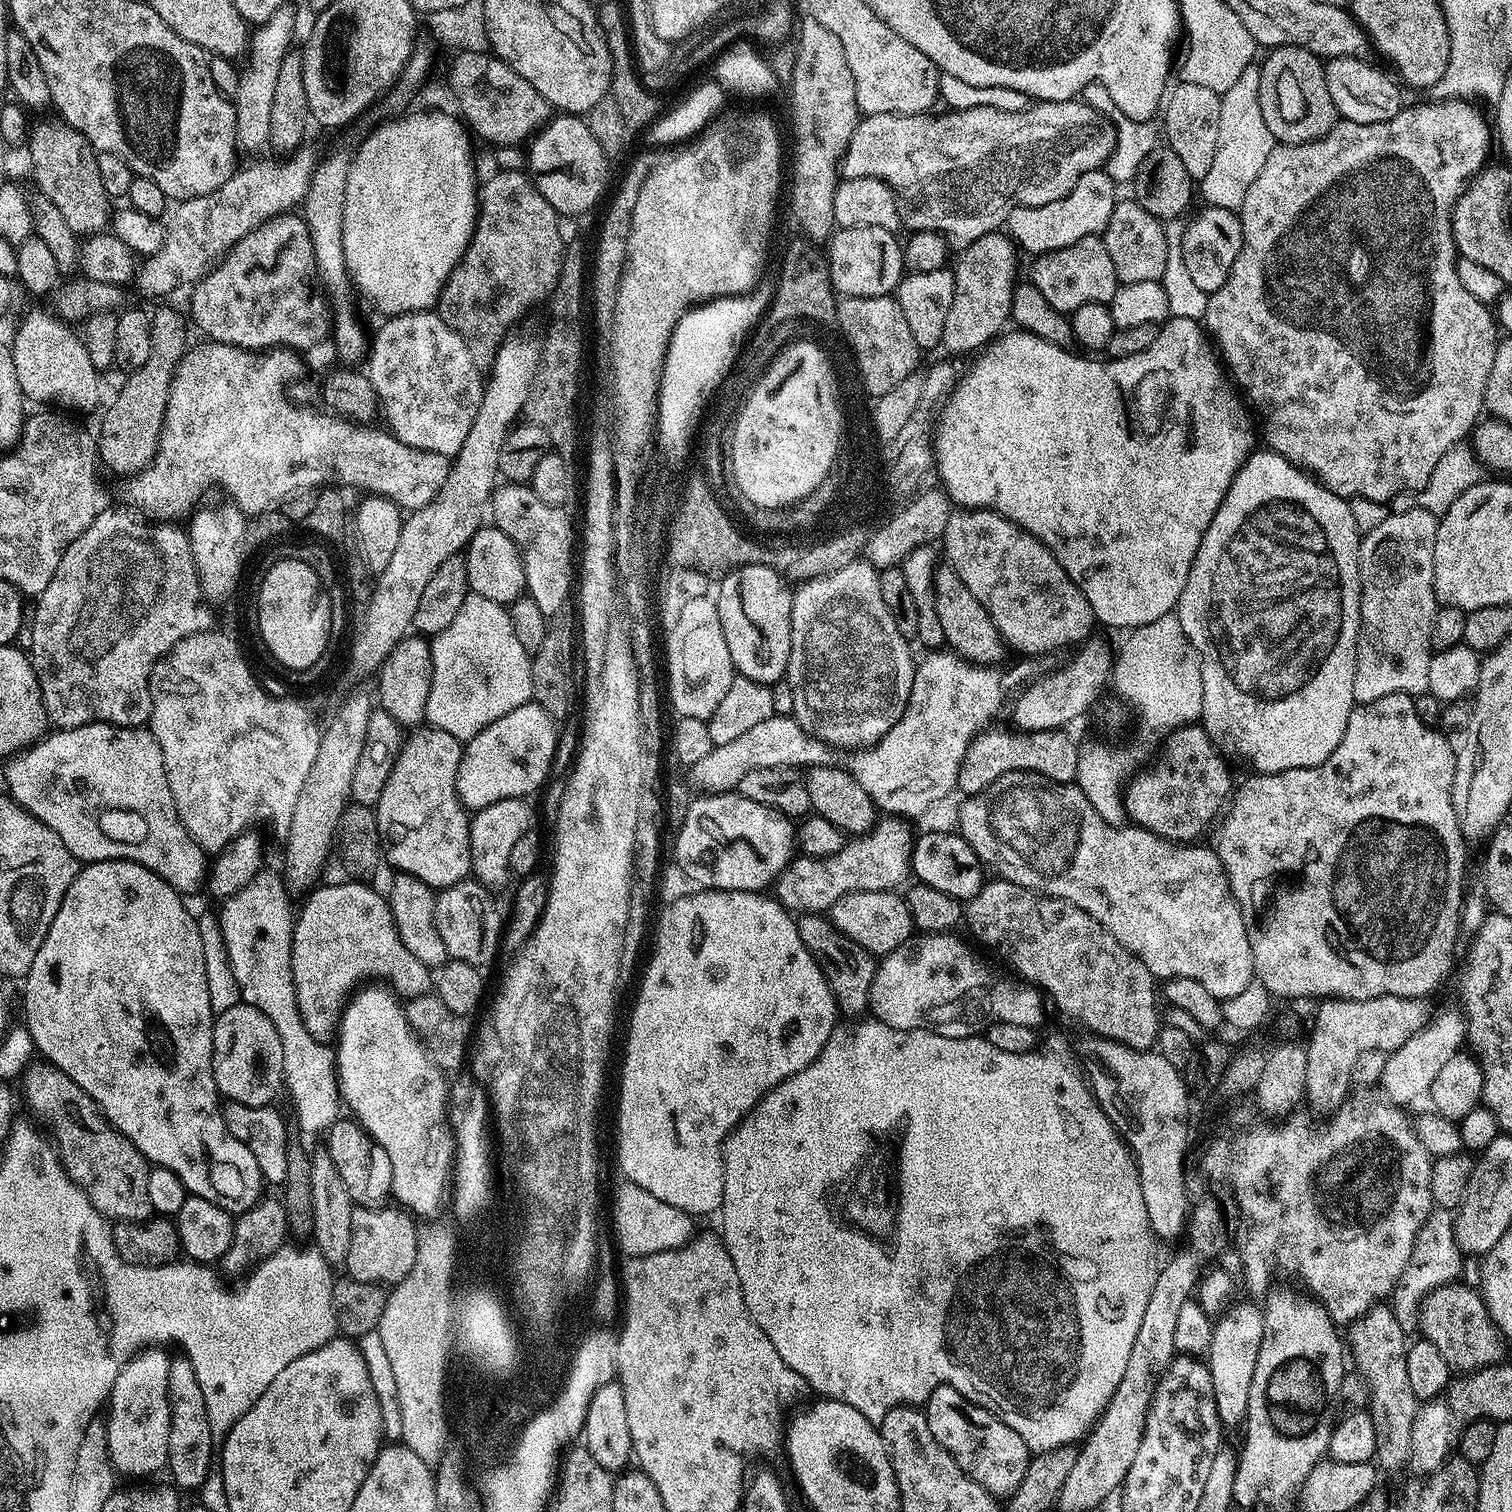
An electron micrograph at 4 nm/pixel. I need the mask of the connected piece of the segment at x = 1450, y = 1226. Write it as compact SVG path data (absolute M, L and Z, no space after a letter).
M1433 1207L1409 1252L1408 1269L1400 1273L1388 1300L1389 1308L1406 1336L1415 1333L1419 1327L1419 1305L1424 1297L1435 1288L1453 1283L1462 1270L1464 1254L1457 1246L1453 1213L1447 1208Z

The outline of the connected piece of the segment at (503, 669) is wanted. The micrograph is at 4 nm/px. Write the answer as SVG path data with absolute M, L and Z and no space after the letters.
M469 594L454 622L435 633L431 645L432 681L424 711L431 727L467 742L490 722L498 722L510 710L532 700L532 656L514 638L505 605Z

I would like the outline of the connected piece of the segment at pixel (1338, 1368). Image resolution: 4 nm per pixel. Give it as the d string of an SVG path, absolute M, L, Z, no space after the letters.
M1280 1296L1262 1308L1264 1337L1258 1350L1258 1362L1254 1362L1254 1378L1250 1378L1246 1417L1248 1433L1244 1436L1244 1449L1239 1449L1238 1452L1237 1476L1233 1486L1233 1501L1242 1506L1273 1506L1291 1496L1293 1499L1310 1470L1314 1470L1314 1466L1325 1459L1328 1451L1334 1427L1332 1410L1334 1411L1339 1387L1346 1379L1346 1348L1342 1343L1342 1336L1336 1333L1339 1332L1337 1325L1332 1323L1332 1317L1323 1304L1304 1296Z

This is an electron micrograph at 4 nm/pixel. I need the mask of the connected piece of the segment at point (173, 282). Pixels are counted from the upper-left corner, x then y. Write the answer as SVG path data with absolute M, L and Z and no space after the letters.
M292 154L287 157L285 164L279 164L276 160L260 160L249 168L241 167L232 173L232 176L218 190L210 194L202 194L198 198L179 201L167 213L164 227L164 239L160 249L151 253L144 265L140 264L134 276L134 284L140 287L144 296L168 296L179 284L192 286L197 283L223 257L228 249L232 248L250 230L254 230L262 222L270 218L287 213L301 203L308 189L308 177L310 164L300 157L300 154Z

